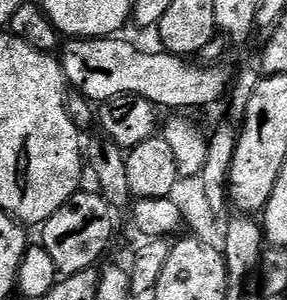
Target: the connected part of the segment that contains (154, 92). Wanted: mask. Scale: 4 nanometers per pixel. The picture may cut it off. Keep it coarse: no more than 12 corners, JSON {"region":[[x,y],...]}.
{"region":[[121,36],[73,38],[70,85],[106,104],[203,108],[228,91],[219,66]]}

